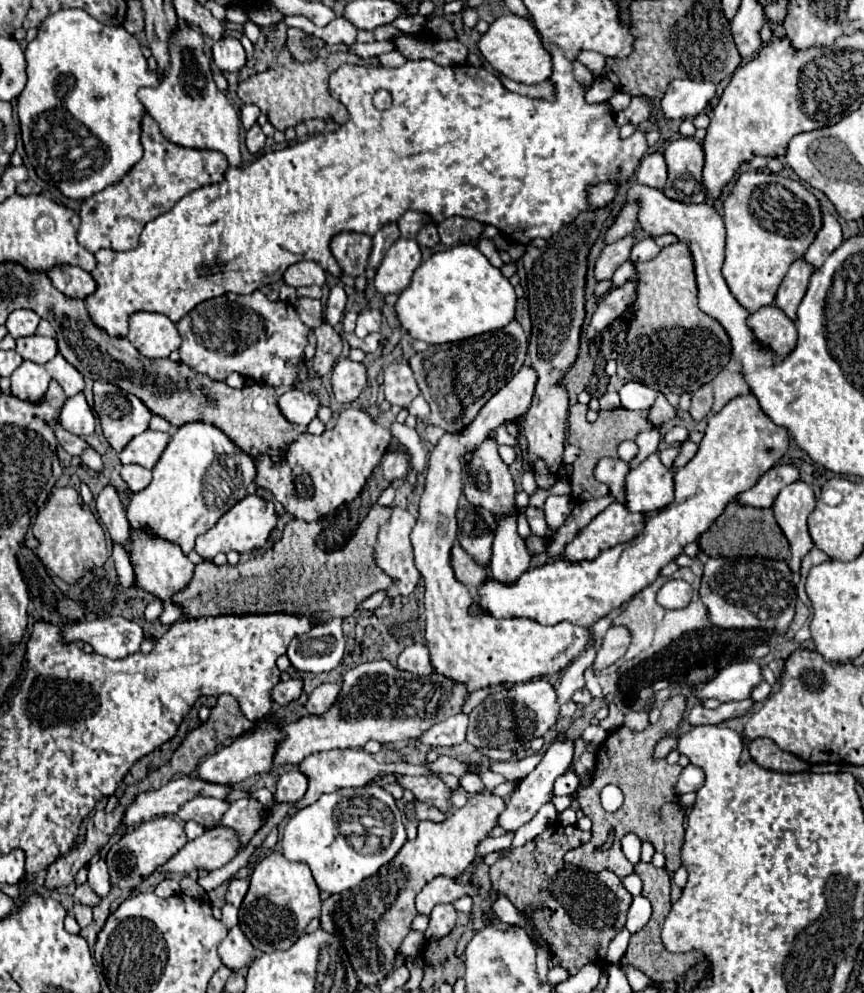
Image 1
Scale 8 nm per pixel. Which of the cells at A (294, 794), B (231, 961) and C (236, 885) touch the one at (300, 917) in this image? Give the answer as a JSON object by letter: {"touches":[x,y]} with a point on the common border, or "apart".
{"A":"apart","B":{"touches":[247,939]},"C":{"touches":[245,893]}}

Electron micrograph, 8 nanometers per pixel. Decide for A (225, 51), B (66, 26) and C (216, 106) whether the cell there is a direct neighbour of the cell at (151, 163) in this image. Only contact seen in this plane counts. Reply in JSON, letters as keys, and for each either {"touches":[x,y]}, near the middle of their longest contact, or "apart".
{"A":"apart","B":{"touches":[131,167]},"C":{"touches":[185,146]}}

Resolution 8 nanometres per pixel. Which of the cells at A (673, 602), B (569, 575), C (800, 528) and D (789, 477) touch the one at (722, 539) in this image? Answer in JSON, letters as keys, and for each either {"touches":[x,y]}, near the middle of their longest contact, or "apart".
{"A":"apart","B":{"touches":[716,518]},"C":{"touches":[781,530]},"D":{"touches":[753,506]}}

